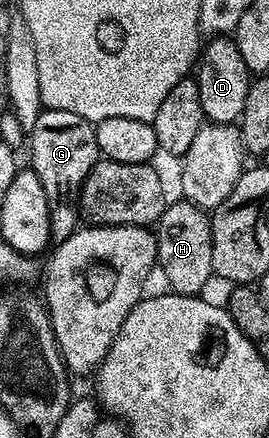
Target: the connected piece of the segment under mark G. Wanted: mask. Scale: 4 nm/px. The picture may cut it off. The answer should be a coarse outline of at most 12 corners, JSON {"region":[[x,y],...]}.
{"region":[[43,109],[30,137],[50,237],[80,226],[80,196],[100,158],[94,128]]}

